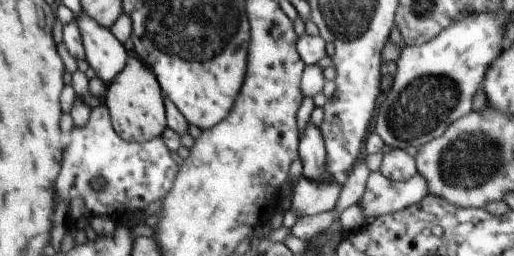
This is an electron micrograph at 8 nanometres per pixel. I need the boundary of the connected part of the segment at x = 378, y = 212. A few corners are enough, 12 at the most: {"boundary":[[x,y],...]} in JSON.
{"boundary":[[370,172],[357,204],[375,218],[426,194],[417,173],[395,182]]}

